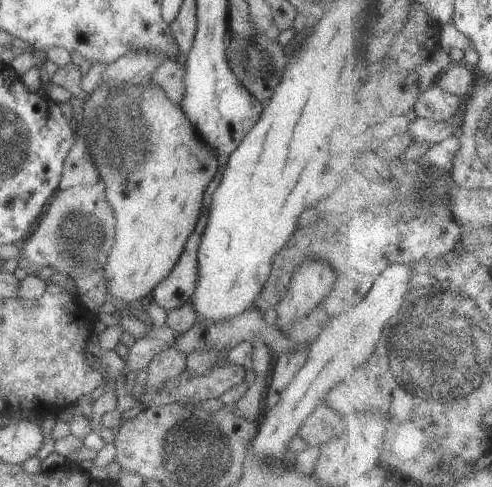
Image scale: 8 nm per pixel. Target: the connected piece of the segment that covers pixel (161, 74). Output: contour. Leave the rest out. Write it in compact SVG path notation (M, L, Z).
M167 57L145 81L161 87L171 102L179 104L185 92L184 74L184 61L180 57Z

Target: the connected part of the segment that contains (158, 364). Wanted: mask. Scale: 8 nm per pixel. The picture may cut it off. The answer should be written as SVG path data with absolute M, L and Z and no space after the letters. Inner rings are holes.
M167 347L159 351L147 366L145 389L156 391L169 379L176 379L177 375L186 368L186 354L177 347Z

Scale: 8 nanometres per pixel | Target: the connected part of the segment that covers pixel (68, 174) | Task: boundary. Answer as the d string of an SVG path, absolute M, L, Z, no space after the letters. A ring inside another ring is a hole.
M76 133L74 143L63 161L62 173L56 191L74 187L75 185L92 185L99 180L98 172L95 170L86 149L85 137Z

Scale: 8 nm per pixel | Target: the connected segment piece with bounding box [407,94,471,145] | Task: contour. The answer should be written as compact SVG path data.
M471 95L464 96L465 100L461 102L460 111L449 121L436 121L425 117L418 117L413 122L410 122L408 130L414 136L414 142L429 143L436 145L451 135L461 136L462 126L465 120L468 100Z

